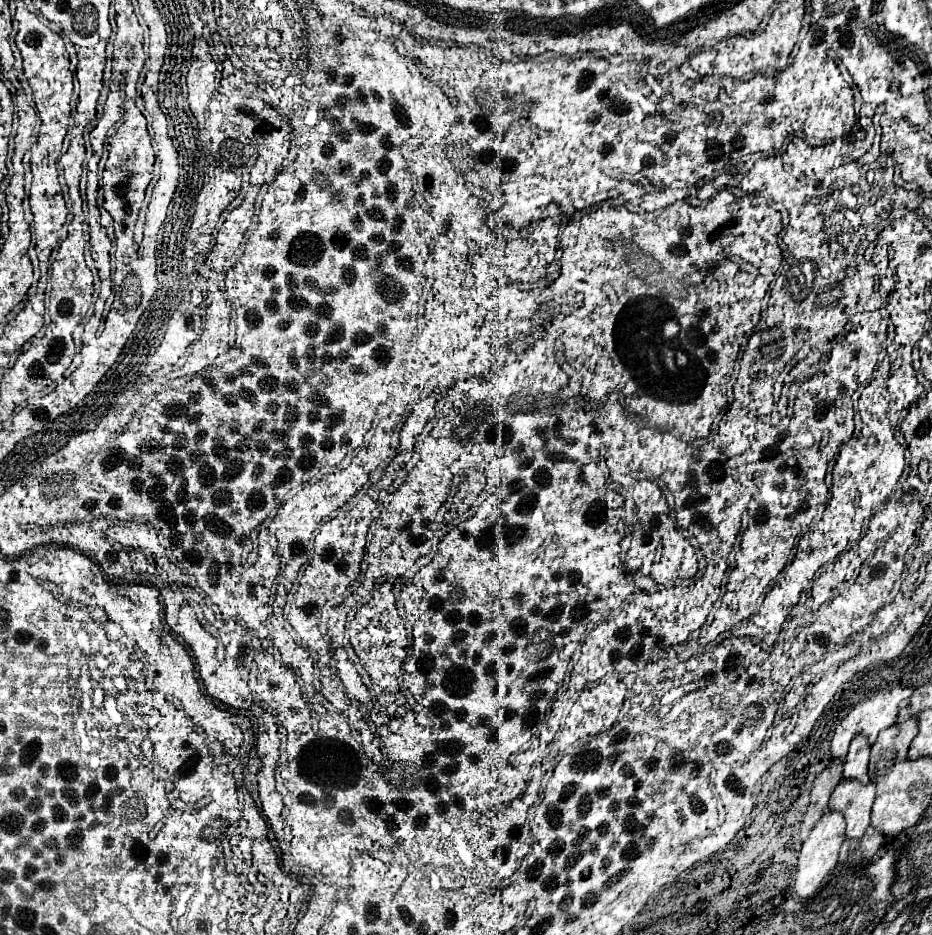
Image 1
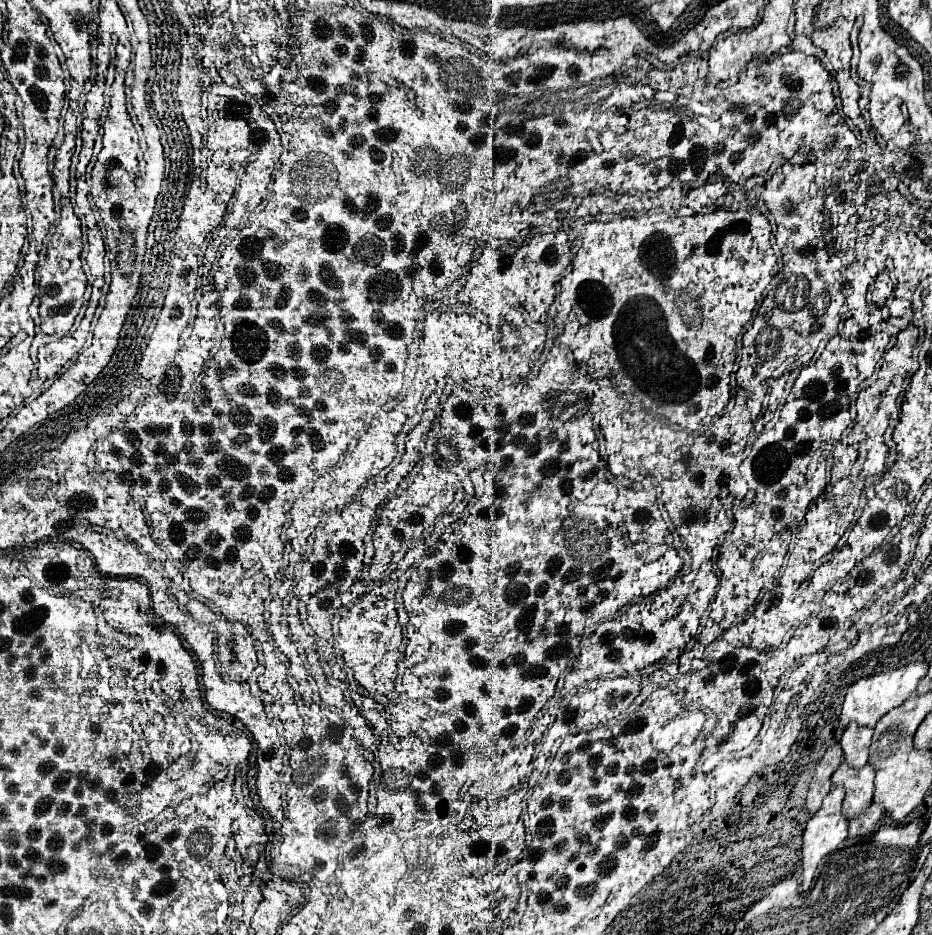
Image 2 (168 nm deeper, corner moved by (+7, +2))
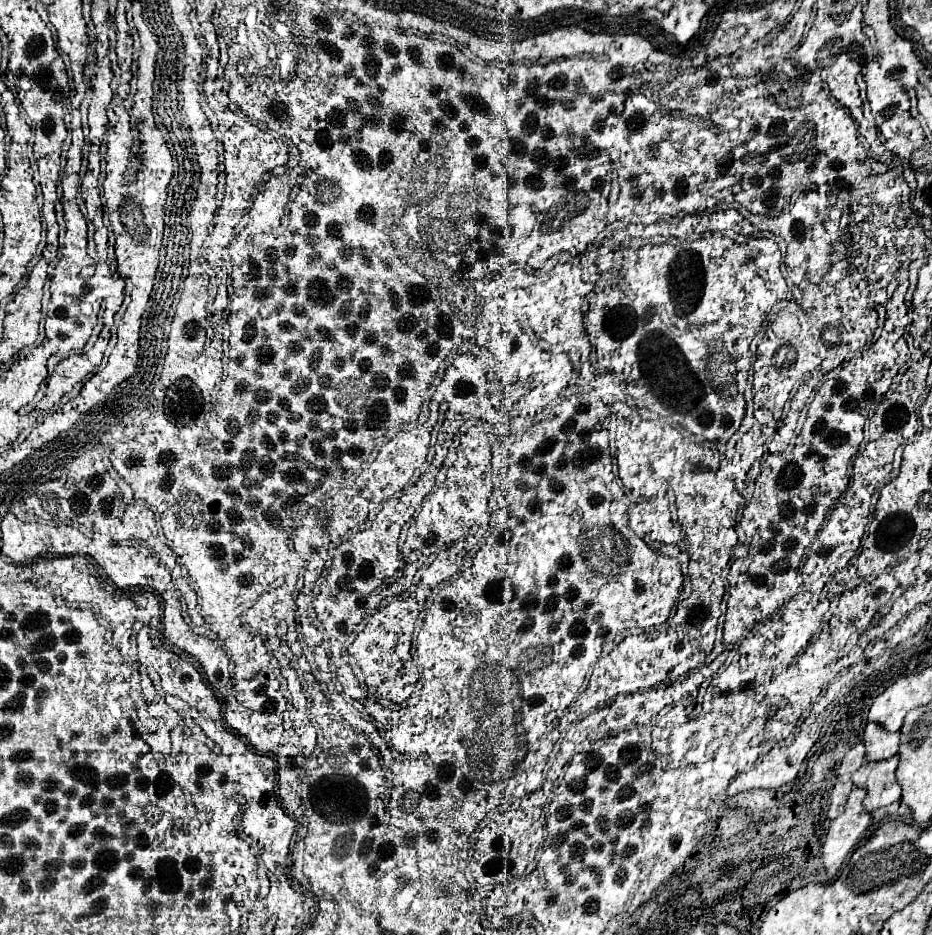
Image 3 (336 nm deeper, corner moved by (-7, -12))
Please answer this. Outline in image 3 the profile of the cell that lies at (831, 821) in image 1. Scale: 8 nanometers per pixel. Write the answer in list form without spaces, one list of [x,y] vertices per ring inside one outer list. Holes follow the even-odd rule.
[[[855,788],[849,794],[845,812],[837,816],[829,826],[827,840],[823,844],[823,862],[829,878],[839,872],[843,862],[859,846],[859,842],[865,838],[867,828],[871,826],[871,814],[863,808],[865,794],[865,788]]]

